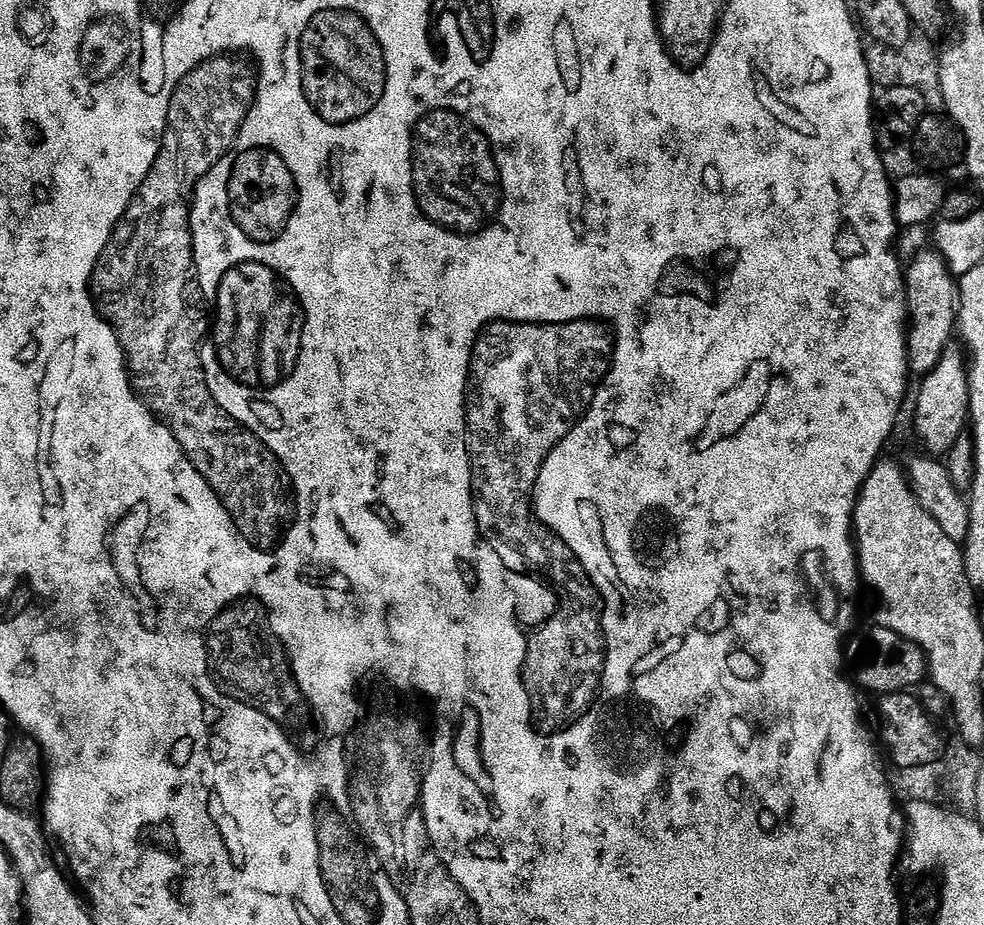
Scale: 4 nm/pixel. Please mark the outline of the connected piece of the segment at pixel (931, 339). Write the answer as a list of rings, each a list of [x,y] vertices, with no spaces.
[[[935,250],[916,255],[904,270],[905,288],[908,294],[908,367],[917,377],[922,378],[934,366],[938,366],[938,358],[950,347],[954,333],[958,328],[958,295],[959,285],[948,268],[947,260]]]

